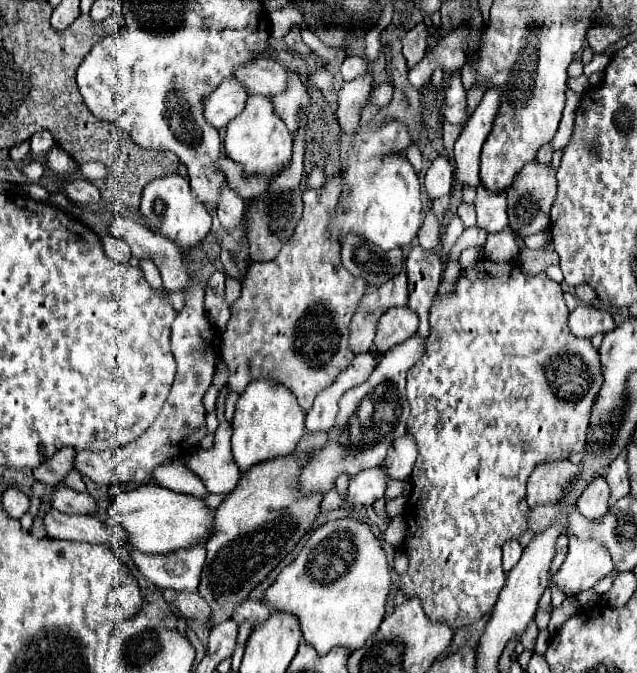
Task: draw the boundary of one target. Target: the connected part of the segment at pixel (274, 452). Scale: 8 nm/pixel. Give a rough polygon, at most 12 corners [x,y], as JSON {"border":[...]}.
{"border":[[273,378],[251,382],[233,420],[241,472],[295,450],[305,412]]}

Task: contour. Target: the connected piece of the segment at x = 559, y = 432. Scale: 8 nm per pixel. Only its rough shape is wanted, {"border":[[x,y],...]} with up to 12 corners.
{"border":[[477,262],[407,374],[399,590],[467,628],[585,448],[561,284]]}

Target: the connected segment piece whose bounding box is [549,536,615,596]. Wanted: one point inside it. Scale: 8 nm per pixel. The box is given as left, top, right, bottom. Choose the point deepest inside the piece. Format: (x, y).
(586, 563)

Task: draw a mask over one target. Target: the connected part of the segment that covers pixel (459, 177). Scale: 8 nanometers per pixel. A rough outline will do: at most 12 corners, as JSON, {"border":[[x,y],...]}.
{"border":[[493,86],[455,142],[455,184],[479,186],[479,156],[501,104]]}

